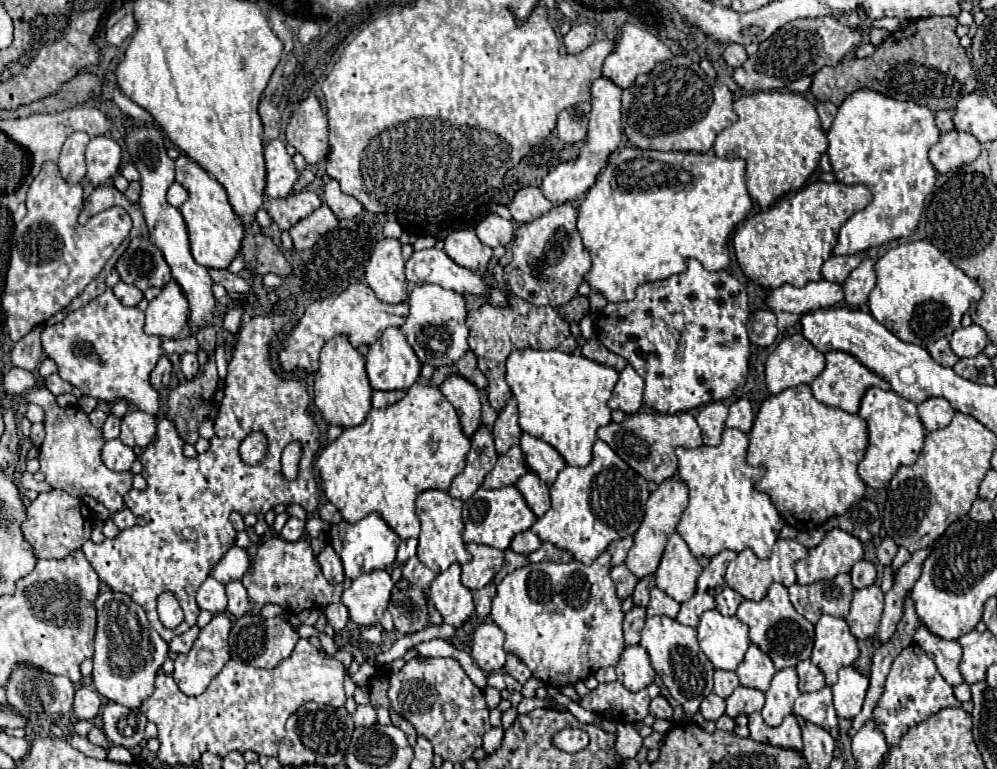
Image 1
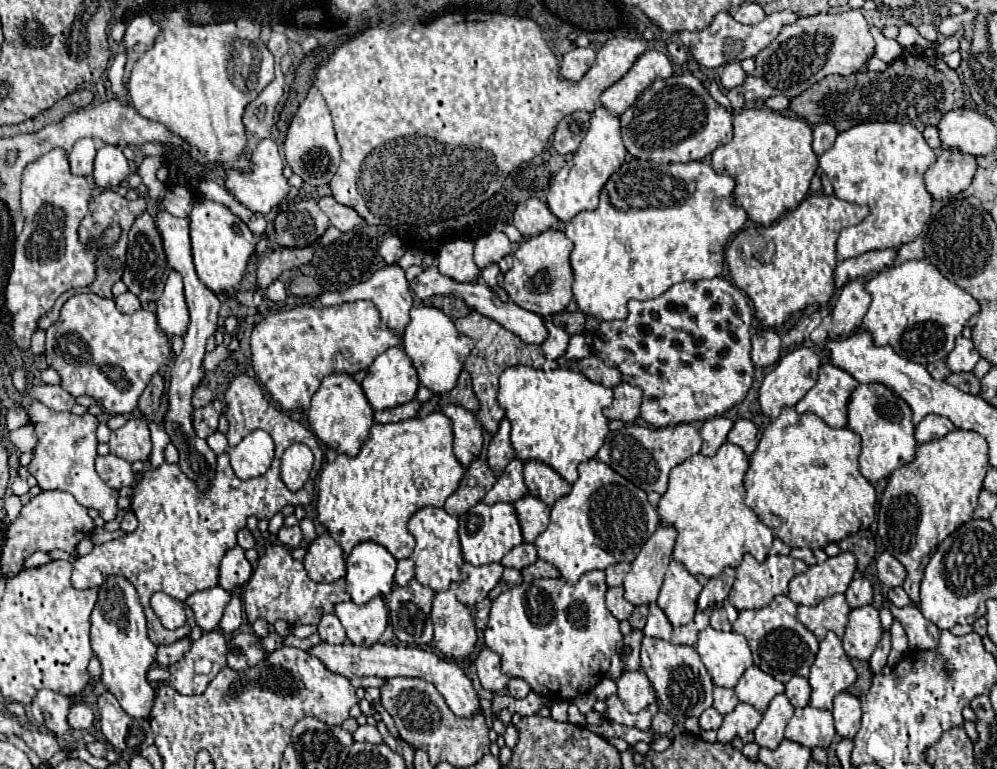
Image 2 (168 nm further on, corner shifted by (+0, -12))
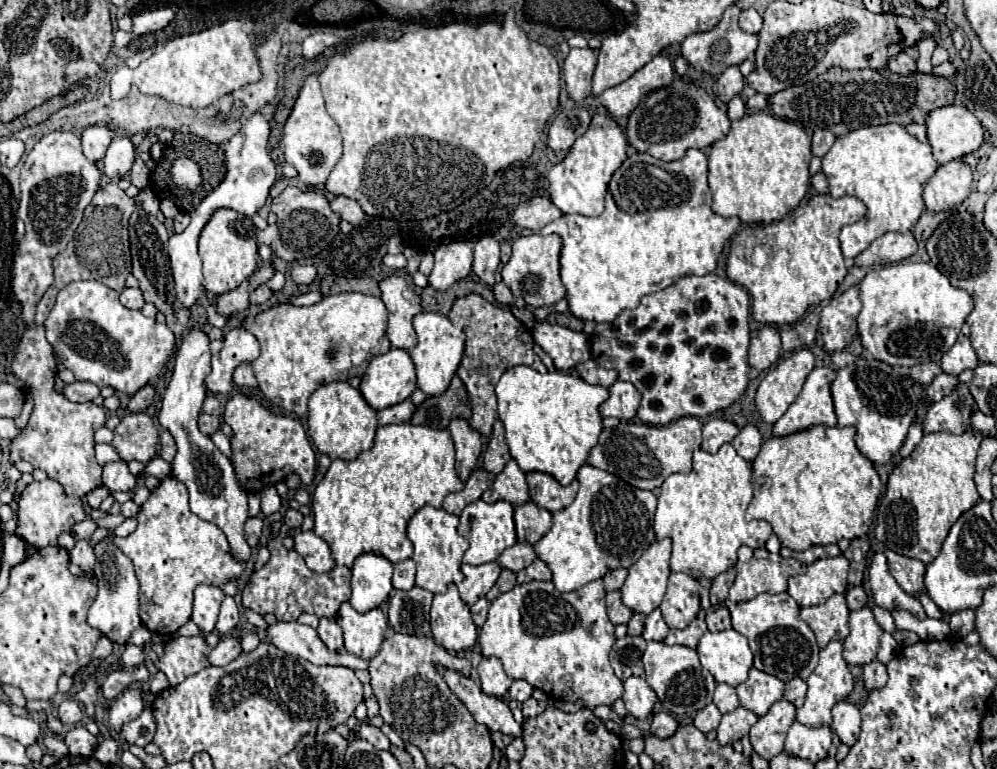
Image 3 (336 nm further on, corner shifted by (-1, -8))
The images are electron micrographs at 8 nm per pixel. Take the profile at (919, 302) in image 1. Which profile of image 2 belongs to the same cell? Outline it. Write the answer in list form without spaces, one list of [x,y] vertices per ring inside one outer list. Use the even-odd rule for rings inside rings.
[[[906,261],[902,265],[888,267],[866,283],[866,291],[872,297],[872,303],[864,315],[864,329],[874,337],[874,345],[890,345],[900,357],[918,361],[920,365],[946,359],[954,349],[954,339],[962,333],[968,319],[980,311],[980,305],[972,295],[948,281],[934,265],[926,261]]]

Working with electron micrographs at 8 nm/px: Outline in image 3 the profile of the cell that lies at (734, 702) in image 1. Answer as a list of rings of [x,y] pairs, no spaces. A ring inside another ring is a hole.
[[[737,707],[731,713],[725,713],[719,727],[717,727],[717,741],[721,745],[731,745],[745,737],[749,729],[757,723],[757,715],[745,707]]]

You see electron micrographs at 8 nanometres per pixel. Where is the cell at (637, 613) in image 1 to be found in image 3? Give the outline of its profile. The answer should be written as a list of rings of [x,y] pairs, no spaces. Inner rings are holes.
[[[625,635],[615,641],[611,651],[611,667],[621,681],[631,675],[643,675],[641,655],[645,651],[645,645],[647,643],[643,637],[631,637],[631,635]]]

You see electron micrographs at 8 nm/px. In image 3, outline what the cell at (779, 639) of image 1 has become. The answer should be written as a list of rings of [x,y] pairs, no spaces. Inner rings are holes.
[[[789,593],[759,595],[751,601],[743,601],[731,607],[733,629],[747,637],[749,647],[755,655],[755,669],[779,677],[781,681],[791,681],[795,677],[807,679],[817,665],[819,647],[813,631],[805,621],[799,619],[799,605]]]

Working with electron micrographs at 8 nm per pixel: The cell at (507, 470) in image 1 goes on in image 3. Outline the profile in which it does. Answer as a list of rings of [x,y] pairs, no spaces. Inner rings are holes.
[[[511,459],[505,469],[495,477],[495,483],[491,489],[487,489],[483,493],[483,501],[485,503],[495,503],[495,501],[509,501],[511,505],[521,505],[525,501],[529,501],[529,493],[527,493],[527,481],[525,481],[525,473],[519,469],[517,461]]]

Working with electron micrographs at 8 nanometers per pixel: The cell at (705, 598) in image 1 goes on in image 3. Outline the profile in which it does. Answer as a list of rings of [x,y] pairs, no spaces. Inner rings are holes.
[[[695,617],[685,629],[671,629],[669,635],[665,637],[667,645],[685,645],[685,647],[697,647],[699,637],[707,631],[705,619]]]

